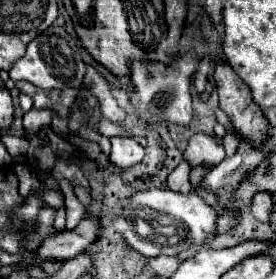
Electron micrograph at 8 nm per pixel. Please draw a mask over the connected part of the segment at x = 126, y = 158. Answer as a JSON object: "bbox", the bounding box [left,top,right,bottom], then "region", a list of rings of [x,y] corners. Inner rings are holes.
{"bbox":[109,136,145,170],"region":[[[115,136],[115,138],[111,138],[111,154],[109,154],[109,158],[111,158],[111,162],[115,166],[119,166],[123,170],[131,168],[131,166],[135,166],[135,164],[139,164],[143,160],[143,154],[145,154],[145,150],[143,150],[143,146],[137,144],[135,138],[131,138],[131,136]]]}

